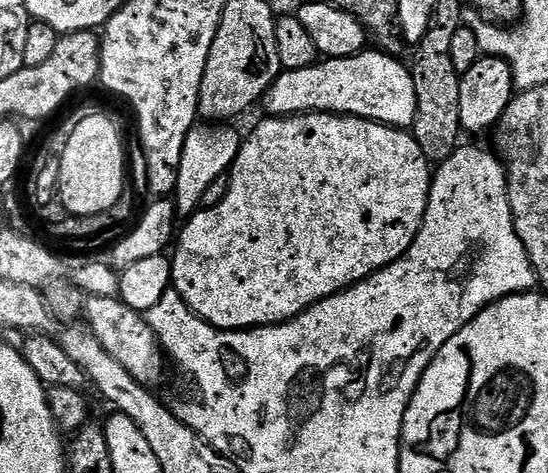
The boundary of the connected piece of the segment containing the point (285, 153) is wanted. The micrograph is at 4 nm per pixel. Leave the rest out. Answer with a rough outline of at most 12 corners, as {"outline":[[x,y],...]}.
{"outline":[[266,117],[173,290],[274,327],[392,265],[432,163],[409,130]]}

